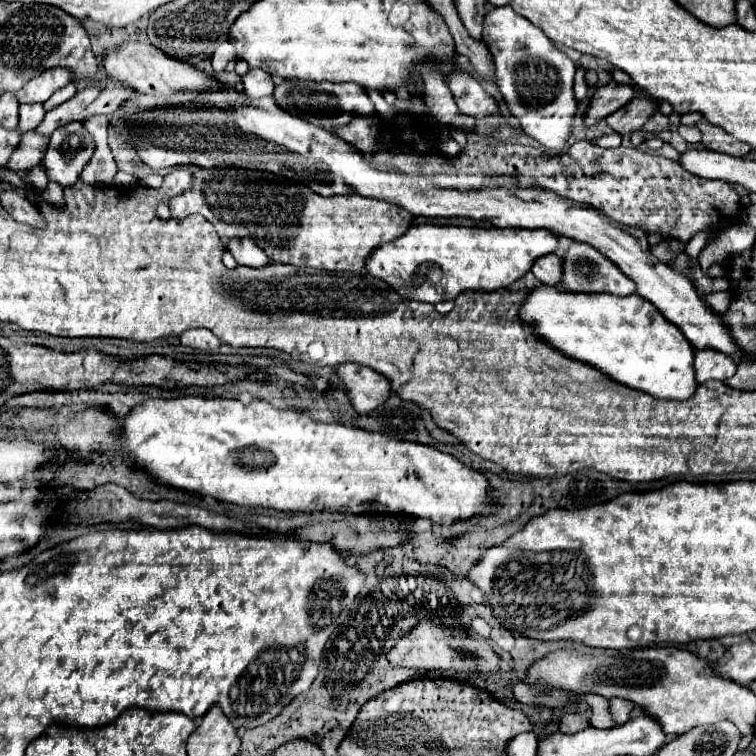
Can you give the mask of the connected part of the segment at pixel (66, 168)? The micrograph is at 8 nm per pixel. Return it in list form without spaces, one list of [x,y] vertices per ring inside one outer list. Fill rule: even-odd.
[[[78,121],[66,125],[66,129],[70,129],[68,131],[70,133],[69,136],[61,134],[61,127],[56,129],[56,135],[54,135],[52,143],[46,149],[44,167],[46,167],[46,173],[48,173],[48,179],[50,181],[56,181],[62,187],[66,187],[66,185],[74,185],[76,179],[80,177],[84,165],[92,157],[95,142],[88,132],[86,134],[76,135],[74,129],[80,129],[82,127],[82,123],[78,123]],[[71,135],[80,139],[80,145],[78,147],[70,147],[69,139],[74,139],[74,137],[70,137]],[[56,142],[61,143],[56,145]]]

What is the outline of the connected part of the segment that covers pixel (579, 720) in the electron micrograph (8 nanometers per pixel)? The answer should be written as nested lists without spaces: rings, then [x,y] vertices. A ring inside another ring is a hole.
[[[578,711],[576,713],[568,713],[568,715],[564,715],[560,719],[560,731],[562,733],[568,733],[568,735],[572,735],[576,731],[584,731],[588,727],[592,727],[590,721],[582,713],[578,713]]]

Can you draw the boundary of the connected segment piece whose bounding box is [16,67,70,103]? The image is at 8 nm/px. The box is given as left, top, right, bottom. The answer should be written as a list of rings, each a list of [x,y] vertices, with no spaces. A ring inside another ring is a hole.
[[[46,69],[34,79],[30,79],[18,93],[20,103],[44,103],[56,89],[62,89],[70,81],[70,73],[66,69]]]

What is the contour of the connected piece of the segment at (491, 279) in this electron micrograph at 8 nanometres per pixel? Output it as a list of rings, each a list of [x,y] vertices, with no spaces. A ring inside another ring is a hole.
[[[424,223],[408,227],[402,237],[378,247],[366,259],[366,271],[386,281],[406,299],[436,305],[456,299],[458,293],[468,289],[506,289],[530,271],[534,259],[554,253],[556,247],[556,235],[548,229],[484,229]]]

